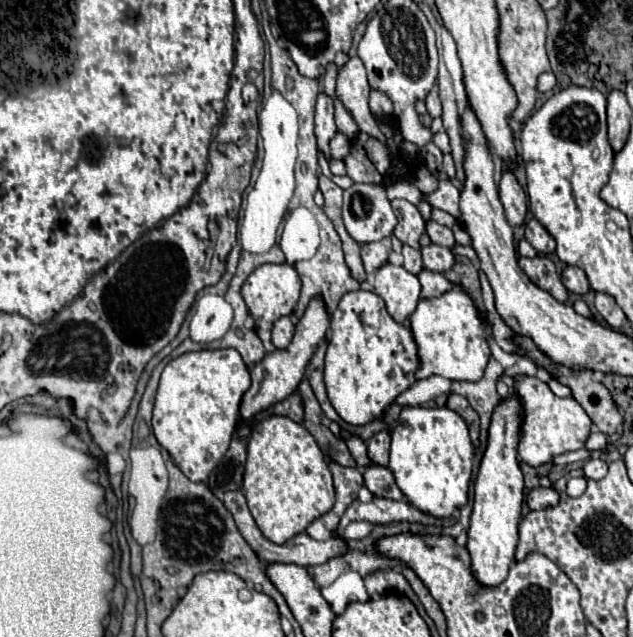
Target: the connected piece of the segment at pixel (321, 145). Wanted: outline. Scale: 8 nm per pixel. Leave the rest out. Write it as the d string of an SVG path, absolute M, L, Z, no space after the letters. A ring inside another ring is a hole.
M324 91L318 93L316 99L316 139L318 139L318 149L324 151L326 157L330 157L330 147L328 141L334 137L336 123L334 123L334 99L328 97Z

